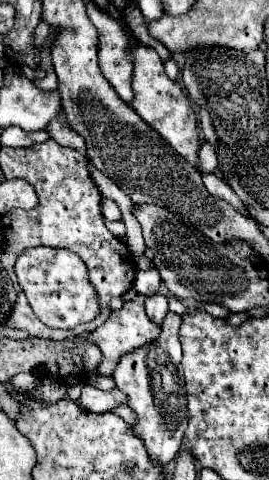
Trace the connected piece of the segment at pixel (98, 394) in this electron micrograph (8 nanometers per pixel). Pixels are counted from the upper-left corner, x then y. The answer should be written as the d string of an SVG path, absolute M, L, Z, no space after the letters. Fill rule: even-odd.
M85 385L83 393L81 393L81 399L77 403L81 407L91 409L91 411L103 413L103 411L111 411L115 405L127 405L127 397L119 389L99 391L99 389L93 389L93 387Z

